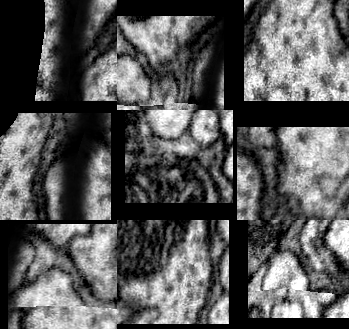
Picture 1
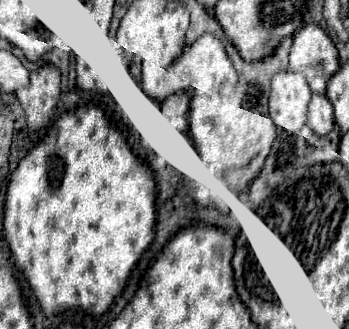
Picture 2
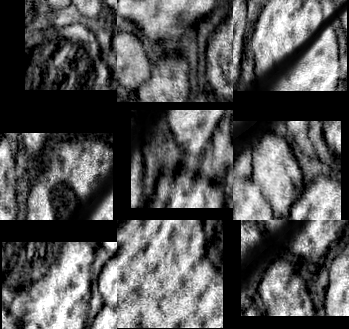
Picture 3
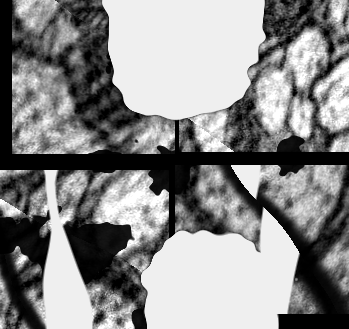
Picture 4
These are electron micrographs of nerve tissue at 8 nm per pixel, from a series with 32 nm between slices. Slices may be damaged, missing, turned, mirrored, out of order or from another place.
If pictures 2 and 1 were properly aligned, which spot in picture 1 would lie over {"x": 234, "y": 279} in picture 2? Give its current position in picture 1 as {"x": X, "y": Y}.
{"x": 343, "y": 30}

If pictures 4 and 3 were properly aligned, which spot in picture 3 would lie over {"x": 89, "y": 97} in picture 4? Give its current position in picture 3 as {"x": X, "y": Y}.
{"x": 215, "y": 234}

